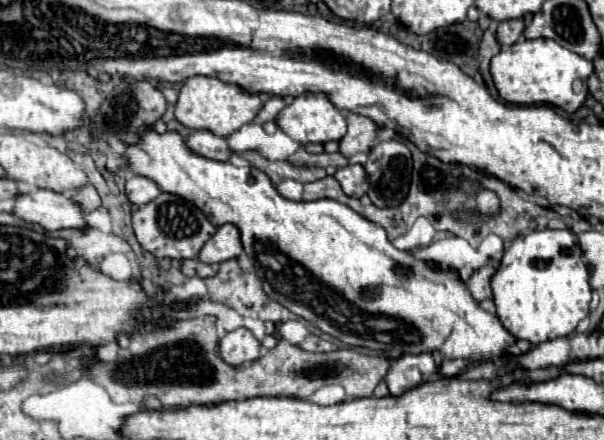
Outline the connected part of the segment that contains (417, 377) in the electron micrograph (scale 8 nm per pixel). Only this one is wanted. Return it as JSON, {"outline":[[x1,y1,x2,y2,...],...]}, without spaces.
{"outline":[[423,352,423,354,411,354,411,356,401,356,393,360,385,380,387,380,389,392,393,396,399,396,411,388,417,388,429,382,435,372,437,372,437,364,433,360,433,354]]}

